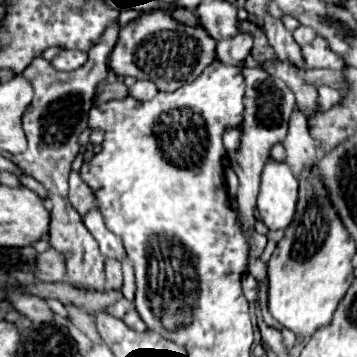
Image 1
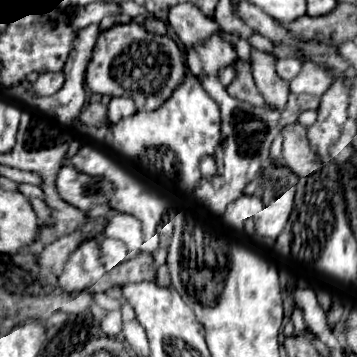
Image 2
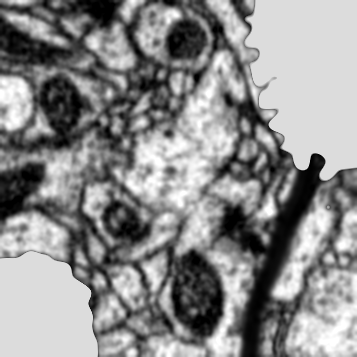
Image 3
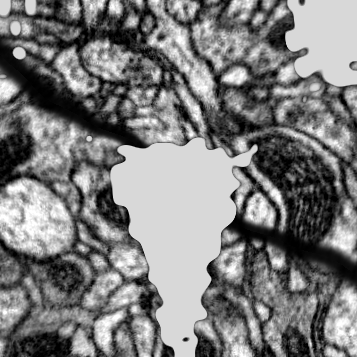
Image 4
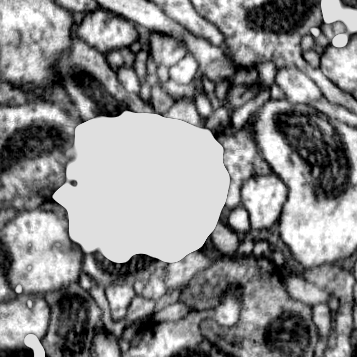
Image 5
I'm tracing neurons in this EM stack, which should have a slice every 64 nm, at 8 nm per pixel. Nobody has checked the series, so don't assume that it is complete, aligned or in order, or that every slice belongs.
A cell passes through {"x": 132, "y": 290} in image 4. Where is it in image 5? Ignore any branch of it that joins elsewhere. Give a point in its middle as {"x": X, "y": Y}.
{"x": 139, "y": 309}

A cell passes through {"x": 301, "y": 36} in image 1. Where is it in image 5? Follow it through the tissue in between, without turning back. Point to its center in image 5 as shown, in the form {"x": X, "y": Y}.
{"x": 300, "y": 89}

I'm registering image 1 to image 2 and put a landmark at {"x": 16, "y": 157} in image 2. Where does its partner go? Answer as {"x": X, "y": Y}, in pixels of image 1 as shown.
{"x": 30, "y": 157}

